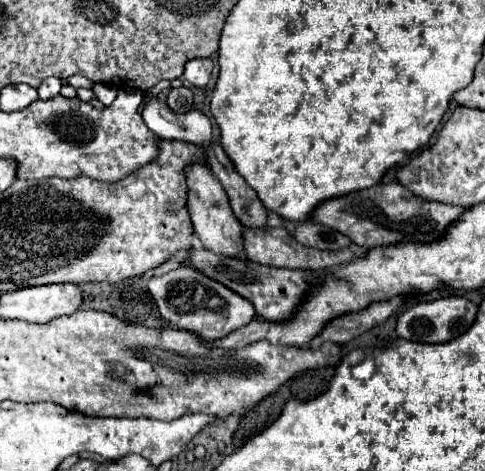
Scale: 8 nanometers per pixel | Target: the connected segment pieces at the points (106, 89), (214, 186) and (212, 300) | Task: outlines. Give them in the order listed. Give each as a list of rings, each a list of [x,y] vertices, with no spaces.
[[[94,83],[92,91],[94,91],[96,99],[102,101],[104,105],[110,105],[116,99],[116,87],[112,87],[108,83]]]
[[[192,163],[184,169],[186,175],[186,185],[188,185],[188,197],[186,197],[186,207],[188,215],[194,227],[194,233],[200,237],[204,249],[210,249],[214,253],[222,253],[228,257],[242,257],[244,259],[244,249],[242,249],[242,225],[232,213],[230,199],[222,187],[222,183],[214,177],[210,167],[206,163]]]
[[[176,269],[162,277],[154,277],[148,281],[148,289],[158,305],[158,311],[164,321],[172,323],[178,329],[190,329],[196,331],[206,341],[216,341],[226,337],[228,333],[248,325],[256,311],[248,299],[242,295],[230,291],[228,287],[216,283],[214,279],[208,279],[206,275],[194,271],[194,269]]]

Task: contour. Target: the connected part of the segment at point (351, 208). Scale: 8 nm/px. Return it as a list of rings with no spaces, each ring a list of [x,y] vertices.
[[[380,183],[372,189],[324,201],[314,211],[312,221],[340,231],[356,245],[372,249],[396,243],[434,243],[444,237],[444,231],[464,213],[464,209],[466,207],[452,207],[450,203],[424,203],[424,199],[416,199],[416,195],[400,187],[400,183]]]

